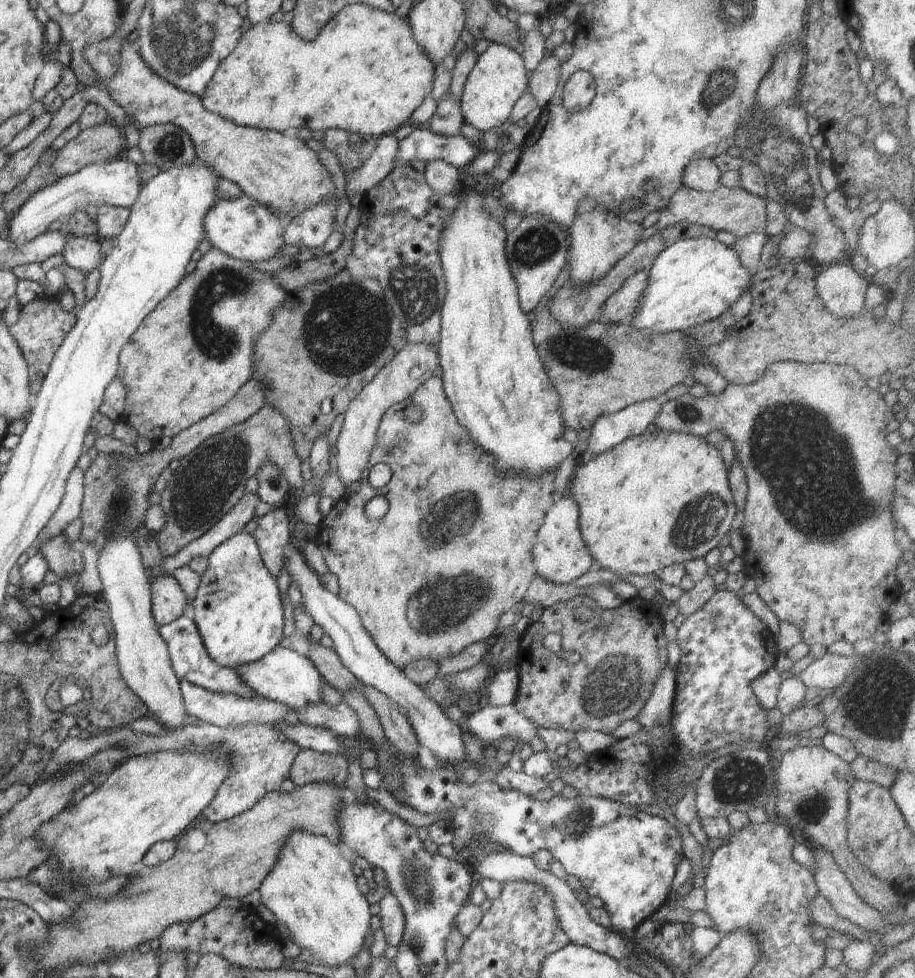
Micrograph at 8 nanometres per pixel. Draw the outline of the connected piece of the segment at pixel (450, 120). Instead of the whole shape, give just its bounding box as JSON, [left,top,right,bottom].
[428,92,463,136]

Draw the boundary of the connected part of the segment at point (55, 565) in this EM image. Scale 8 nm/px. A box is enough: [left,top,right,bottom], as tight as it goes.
[39,534,82,580]

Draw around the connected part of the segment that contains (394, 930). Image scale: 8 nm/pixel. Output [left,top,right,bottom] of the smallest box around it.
[378,894,404,947]

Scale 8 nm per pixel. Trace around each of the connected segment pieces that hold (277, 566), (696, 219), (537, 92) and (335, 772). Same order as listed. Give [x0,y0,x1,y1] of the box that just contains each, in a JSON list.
[[254,507,291,578],[657,185,767,236],[527,54,561,108],[289,749,349,791]]

